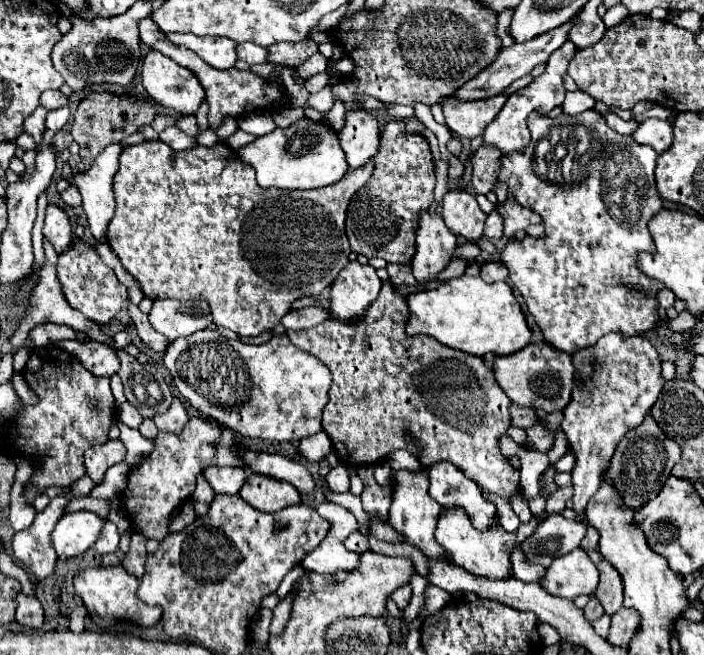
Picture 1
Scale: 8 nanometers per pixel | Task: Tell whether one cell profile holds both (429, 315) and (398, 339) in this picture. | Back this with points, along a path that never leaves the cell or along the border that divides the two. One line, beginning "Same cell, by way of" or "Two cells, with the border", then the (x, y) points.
Two cells, with the border (407, 296), (409, 320), (406, 324), (406, 334), (408, 336), (428, 335), (438, 340), (440, 344), (466, 352), (467, 355)

